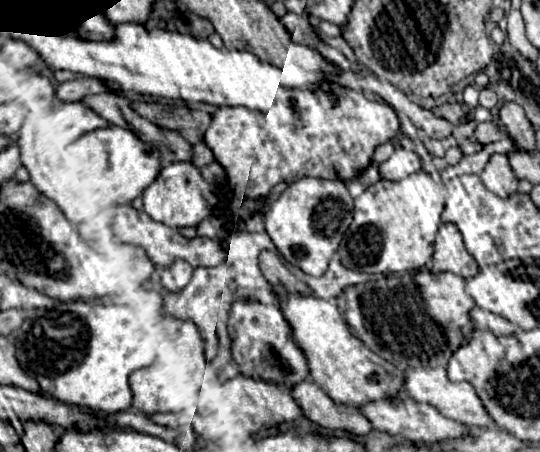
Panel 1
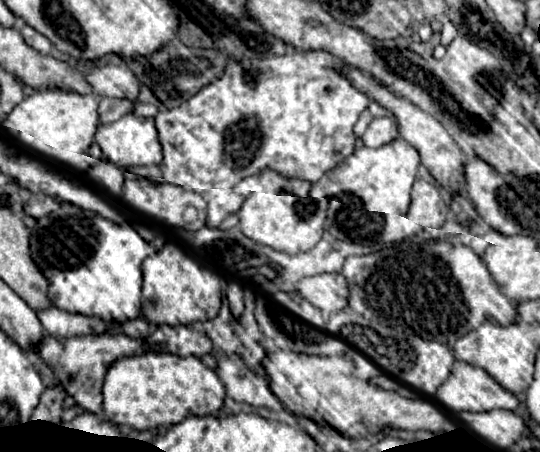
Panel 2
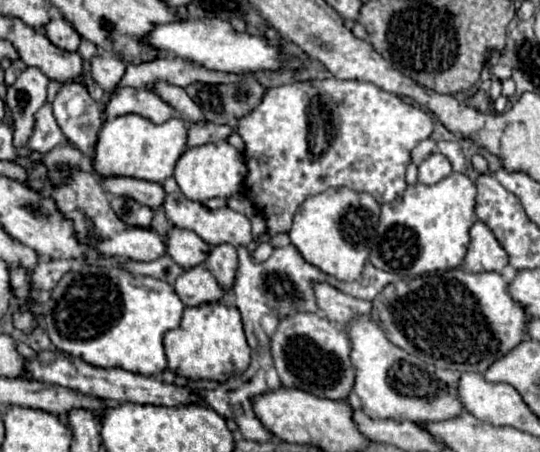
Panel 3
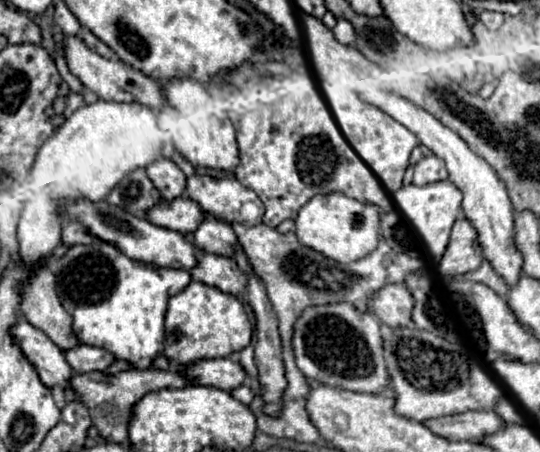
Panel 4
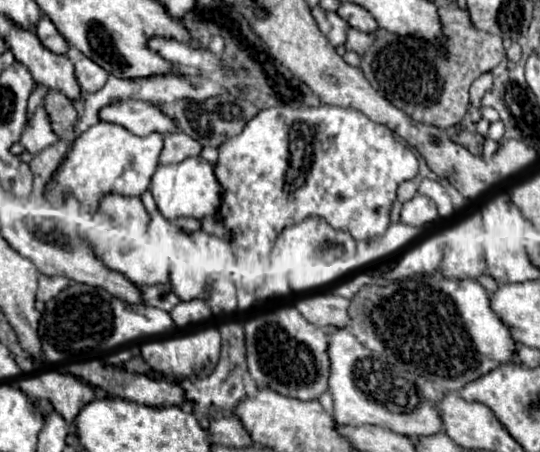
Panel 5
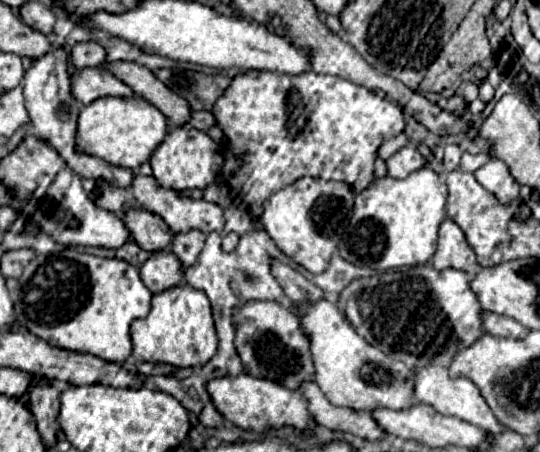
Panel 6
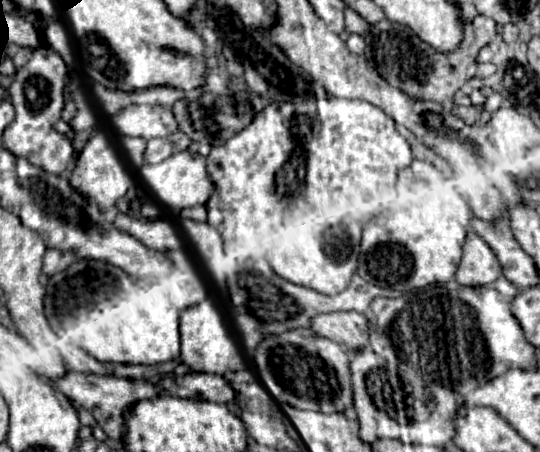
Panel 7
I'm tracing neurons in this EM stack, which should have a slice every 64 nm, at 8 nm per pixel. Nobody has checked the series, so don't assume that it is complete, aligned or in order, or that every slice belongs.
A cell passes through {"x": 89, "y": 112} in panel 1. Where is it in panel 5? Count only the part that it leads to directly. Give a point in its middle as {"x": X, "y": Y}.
{"x": 140, "y": 117}

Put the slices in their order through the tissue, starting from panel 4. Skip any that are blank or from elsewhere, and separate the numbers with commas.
4, 2, 7, 5, 3, 6, 1

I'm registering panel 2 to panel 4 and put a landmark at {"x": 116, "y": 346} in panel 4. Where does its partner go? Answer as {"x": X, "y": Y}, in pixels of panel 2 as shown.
{"x": 97, "y": 313}

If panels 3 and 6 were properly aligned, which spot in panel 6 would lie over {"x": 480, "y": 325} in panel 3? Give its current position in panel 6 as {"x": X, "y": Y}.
{"x": 448, "y": 322}

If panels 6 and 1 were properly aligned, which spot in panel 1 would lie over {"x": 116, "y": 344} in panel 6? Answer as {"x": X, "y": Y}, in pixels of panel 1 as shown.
{"x": 117, "y": 395}

